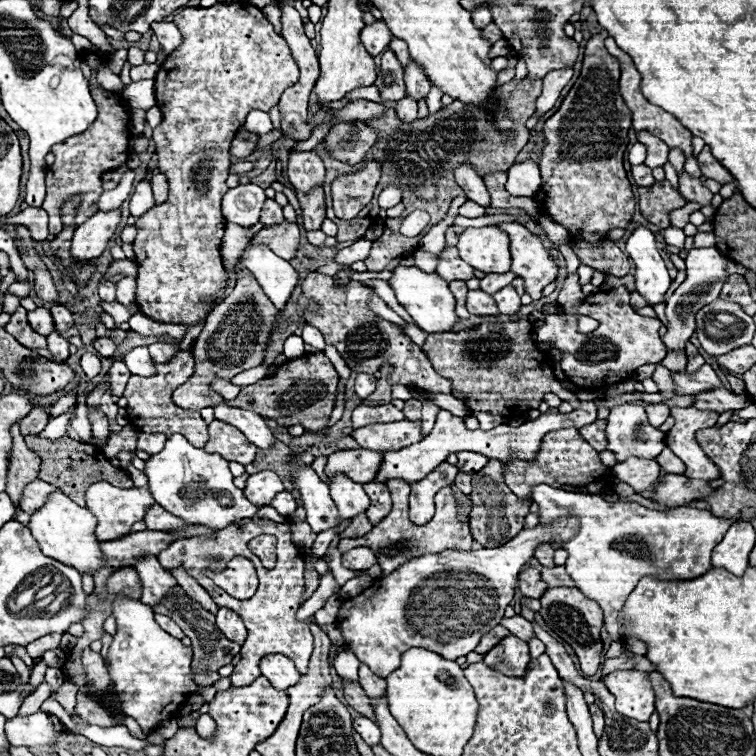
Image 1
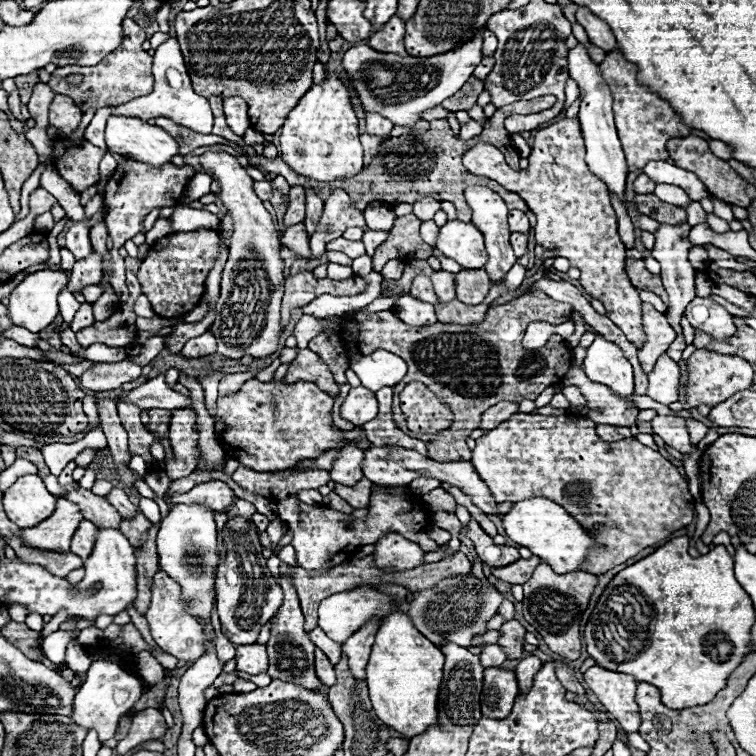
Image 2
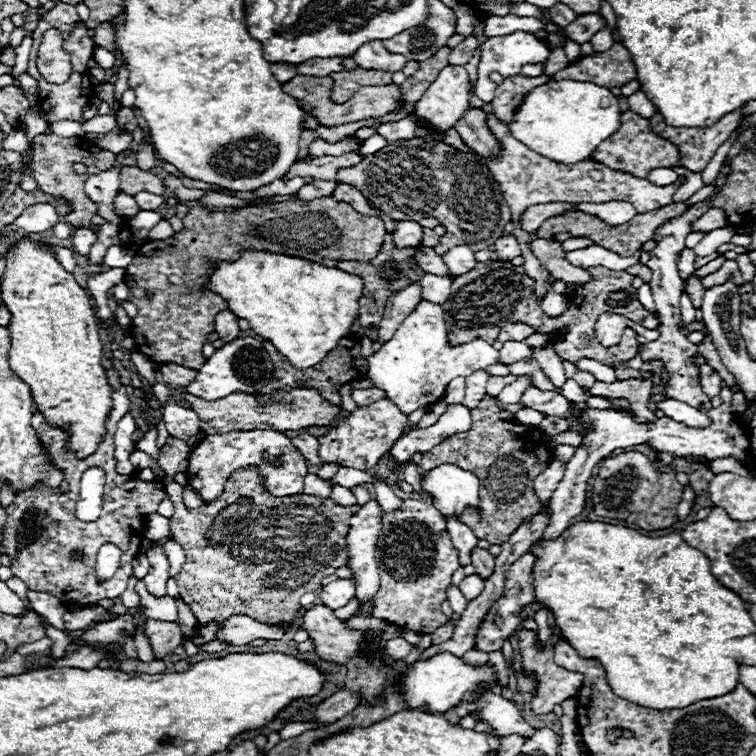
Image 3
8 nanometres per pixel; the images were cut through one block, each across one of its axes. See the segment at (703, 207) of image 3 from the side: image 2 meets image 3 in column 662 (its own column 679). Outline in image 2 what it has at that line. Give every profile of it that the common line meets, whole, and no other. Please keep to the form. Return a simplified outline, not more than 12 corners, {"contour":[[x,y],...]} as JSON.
{"contour":[[660,224],[652,256],[662,264],[668,322],[676,340],[668,356],[686,348],[682,314],[696,298],[688,262],[690,224]]}

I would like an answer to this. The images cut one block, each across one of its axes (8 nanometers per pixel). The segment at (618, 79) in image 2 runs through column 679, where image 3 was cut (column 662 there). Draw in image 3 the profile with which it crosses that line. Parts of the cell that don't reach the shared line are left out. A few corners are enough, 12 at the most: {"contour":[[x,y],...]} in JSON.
{"contour":[[742,106],[708,128],[676,128],[656,112],[650,128],[672,142],[686,170],[702,172],[738,126]]}

